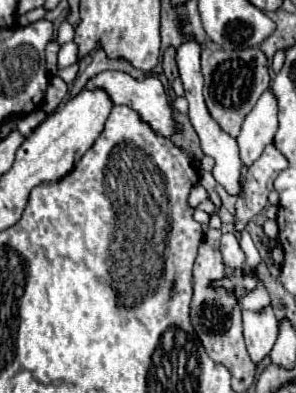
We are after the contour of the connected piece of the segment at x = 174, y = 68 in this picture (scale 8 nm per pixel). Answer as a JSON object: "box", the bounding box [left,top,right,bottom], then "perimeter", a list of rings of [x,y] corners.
{"box":[162,47,178,81],"perimeter":[[[168,47],[162,55],[162,67],[164,67],[164,75],[168,77],[168,81],[174,81],[178,77],[178,65],[176,65],[174,53],[176,53],[176,49]]]}

